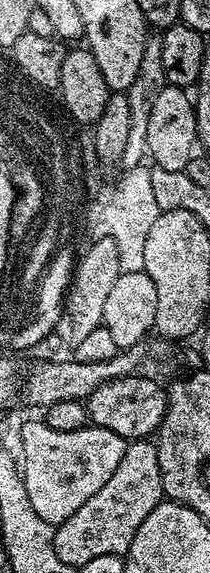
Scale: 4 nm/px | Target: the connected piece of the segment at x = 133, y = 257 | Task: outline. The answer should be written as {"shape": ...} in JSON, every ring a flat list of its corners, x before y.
{"shape":[[145,163,134,165,124,181,114,187,113,194,113,199,105,204,89,237,92,240,112,238,116,244,121,272,138,273,145,269,144,240,147,232,161,214,159,204,153,197,150,166]]}

